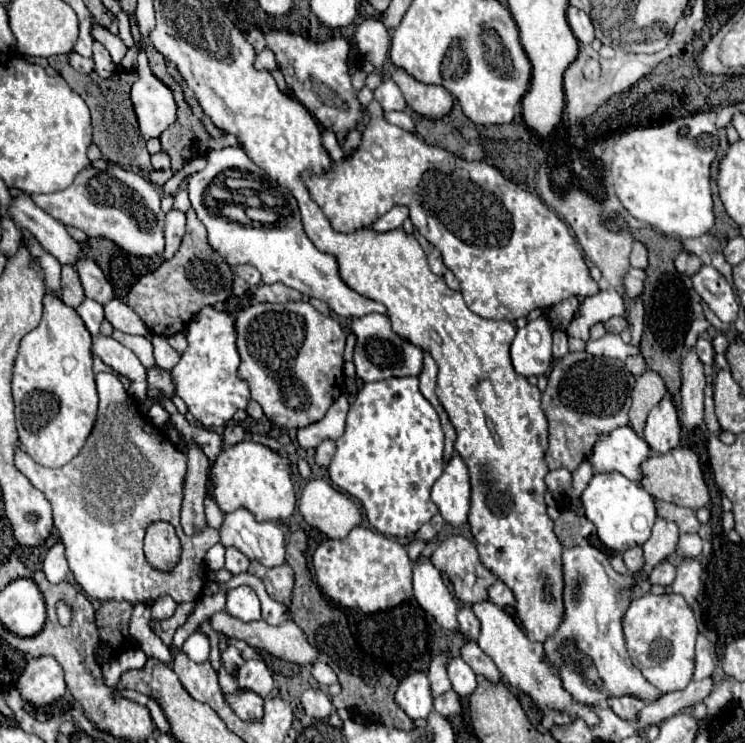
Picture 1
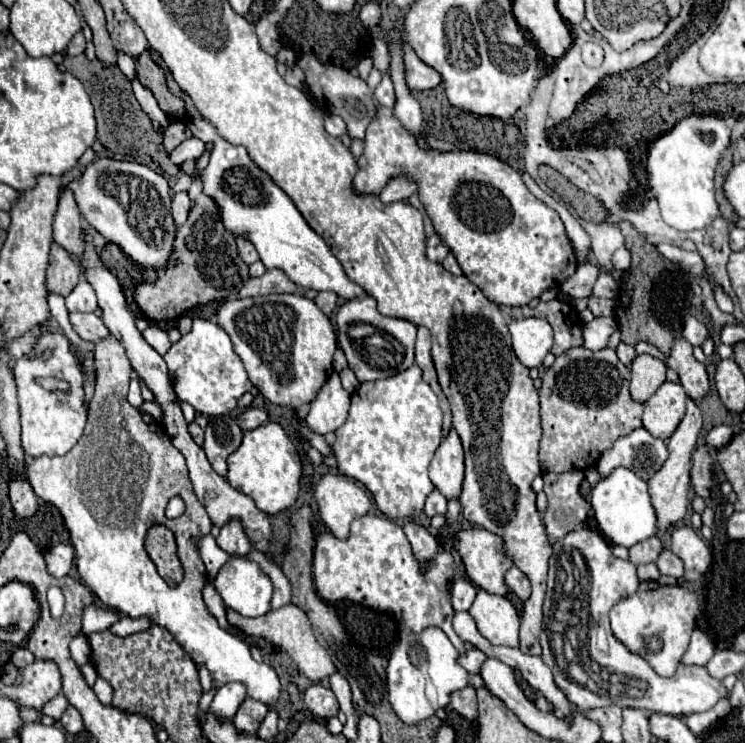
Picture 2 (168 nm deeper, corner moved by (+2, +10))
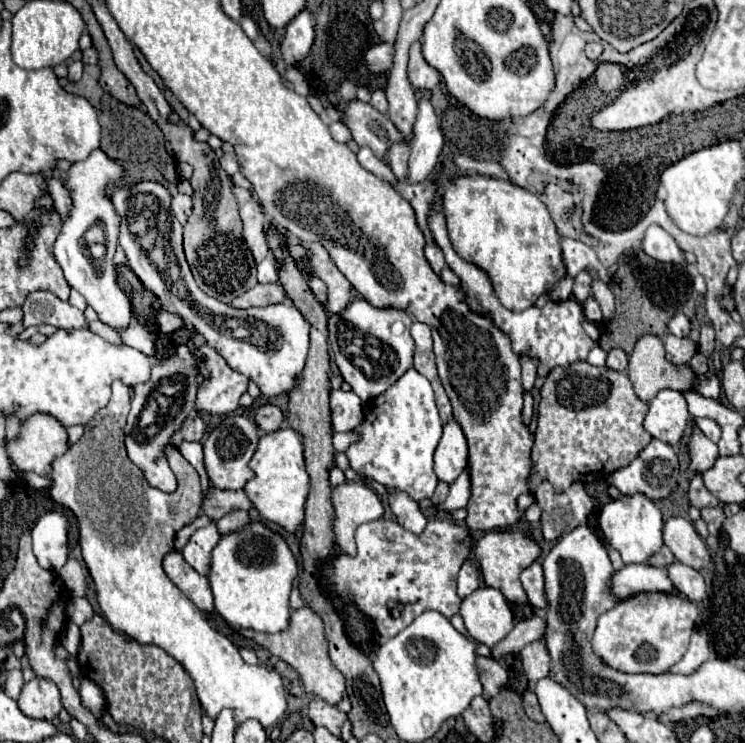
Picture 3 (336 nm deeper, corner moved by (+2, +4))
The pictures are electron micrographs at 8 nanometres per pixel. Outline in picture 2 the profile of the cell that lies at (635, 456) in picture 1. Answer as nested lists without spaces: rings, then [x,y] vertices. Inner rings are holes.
[[[639,427],[629,435],[619,437],[611,449],[603,451],[597,463],[601,477],[607,477],[615,467],[627,467],[641,479],[649,479],[667,459],[667,447],[661,439],[649,435],[647,429]]]

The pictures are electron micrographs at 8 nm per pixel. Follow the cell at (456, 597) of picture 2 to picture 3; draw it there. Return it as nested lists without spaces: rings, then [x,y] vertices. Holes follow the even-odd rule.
[[[465,561],[459,575],[457,575],[457,583],[459,583],[459,597],[467,597],[469,593],[473,593],[479,585],[481,585],[481,579],[479,579],[479,571],[475,567],[473,561]]]

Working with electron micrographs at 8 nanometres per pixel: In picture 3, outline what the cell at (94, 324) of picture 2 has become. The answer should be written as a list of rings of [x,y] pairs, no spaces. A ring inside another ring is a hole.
[[[35,291],[27,295],[23,311],[25,327],[47,323],[57,329],[77,329],[87,325],[83,311],[71,307],[67,301],[61,301],[51,291]]]

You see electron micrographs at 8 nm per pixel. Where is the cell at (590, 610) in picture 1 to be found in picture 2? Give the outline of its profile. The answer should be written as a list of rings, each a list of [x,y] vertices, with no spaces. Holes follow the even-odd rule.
[[[587,526],[567,533],[553,545],[543,605],[541,659],[551,669],[555,683],[579,709],[619,705],[675,717],[713,709],[725,697],[725,689],[719,679],[707,675],[705,667],[687,667],[681,663],[673,677],[659,677],[645,659],[631,653],[611,633],[611,607],[635,593],[637,585],[635,565],[613,557],[609,543]]]

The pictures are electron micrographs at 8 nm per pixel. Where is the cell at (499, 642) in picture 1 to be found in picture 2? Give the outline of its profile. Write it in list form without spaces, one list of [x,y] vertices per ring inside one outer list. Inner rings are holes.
[[[479,589],[469,615],[475,619],[479,633],[493,645],[519,647],[520,616],[509,599]]]

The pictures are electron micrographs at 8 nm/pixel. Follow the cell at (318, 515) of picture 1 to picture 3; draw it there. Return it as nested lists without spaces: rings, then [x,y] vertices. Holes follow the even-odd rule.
[[[343,483],[333,487],[333,507],[335,507],[335,535],[337,545],[343,553],[355,555],[355,529],[363,523],[375,521],[383,515],[383,503],[379,495],[365,483]]]

